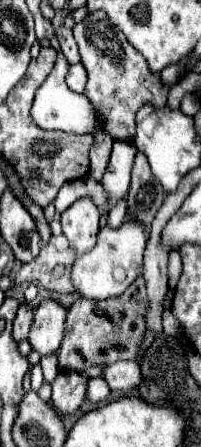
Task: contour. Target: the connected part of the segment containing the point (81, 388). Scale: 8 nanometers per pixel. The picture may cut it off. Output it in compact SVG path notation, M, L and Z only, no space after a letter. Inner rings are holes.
M59 373L51 385L53 409L59 415L73 415L87 399L87 385L89 377L83 377L79 373Z

